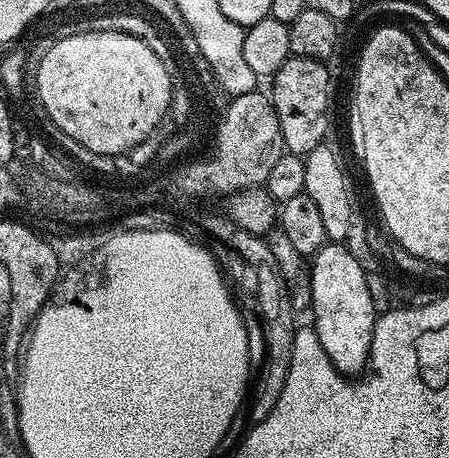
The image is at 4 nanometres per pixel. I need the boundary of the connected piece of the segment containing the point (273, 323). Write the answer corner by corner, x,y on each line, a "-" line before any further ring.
244,231
233,232
229,236
230,247
254,270
254,303
258,306
258,319
262,322
262,339
266,342
266,360
262,363
262,368
257,368
256,378
252,383
252,399
254,395
254,404
250,407
251,420
266,419
268,413
272,413
276,401
280,401
280,393
284,389
284,381
288,381
288,369
292,361
292,345
294,344
294,332
296,330
296,313
290,304
288,297
288,289
284,285
282,275
278,271
276,265
276,257
272,257
272,249
269,242
263,236
253,235

